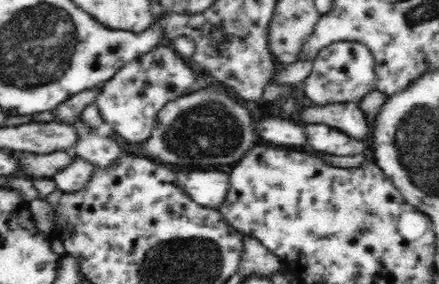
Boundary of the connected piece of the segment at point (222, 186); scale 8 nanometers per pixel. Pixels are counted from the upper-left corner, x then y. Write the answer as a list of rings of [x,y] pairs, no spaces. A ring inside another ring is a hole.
[[[178,172],[179,185],[191,200],[204,207],[216,209],[224,205],[230,182],[224,172]]]

